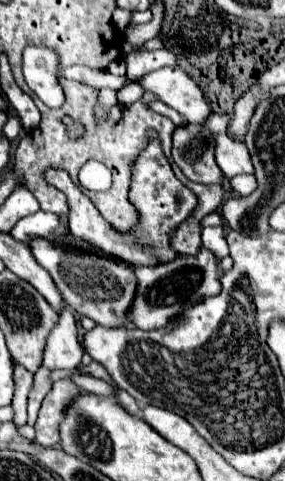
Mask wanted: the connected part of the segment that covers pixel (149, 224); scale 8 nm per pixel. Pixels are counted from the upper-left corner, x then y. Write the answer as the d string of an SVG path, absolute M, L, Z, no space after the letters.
M150 132L150 144L146 146L146 150L138 156L136 164L134 164L134 176L132 176L132 188L130 188L130 200L134 202L134 206L138 208L140 214L140 222L138 222L138 230L134 228L130 236L118 234L116 230L112 230L112 226L108 226L100 212L96 210L96 206L90 202L90 198L86 194L82 194L74 182L70 180L68 172L64 170L46 170L46 182L52 184L54 188L62 190L66 194L68 200L68 220L70 220L70 232L78 238L88 240L98 252L106 254L106 256L114 256L120 258L124 262L130 264L156 264L156 262L168 262L172 258L176 258L178 254L170 248L170 234L174 232L174 228L194 210L196 206L196 196L194 192L190 192L172 172L166 156L160 150L160 142L156 138L154 132Z

